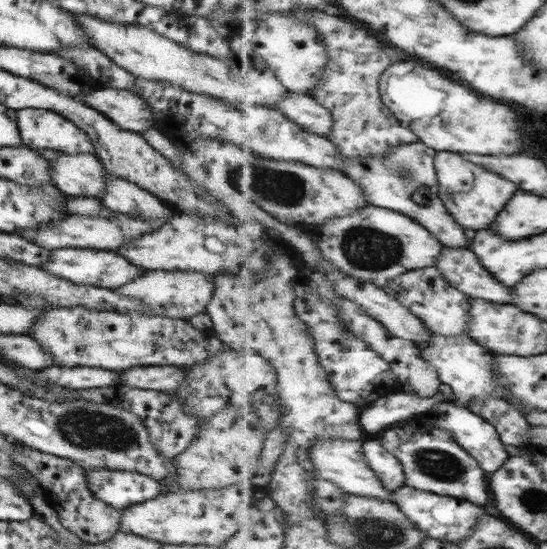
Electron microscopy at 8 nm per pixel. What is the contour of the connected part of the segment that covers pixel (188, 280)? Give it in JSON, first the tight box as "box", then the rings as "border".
{"box":[113,270,214,321],"border":[[[151,270],[141,273],[131,283],[125,283],[123,287],[117,287],[113,291],[121,291],[121,295],[125,297],[146,303],[154,316],[190,321],[197,313],[204,313],[208,301],[212,299],[214,285],[212,276],[201,272]]]}

